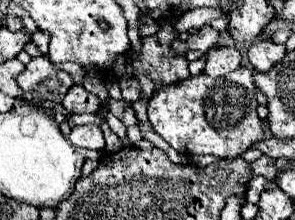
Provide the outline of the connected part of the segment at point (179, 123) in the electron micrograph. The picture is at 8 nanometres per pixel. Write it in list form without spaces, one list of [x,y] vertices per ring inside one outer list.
[[[240,66],[232,74],[224,78],[208,78],[206,74],[192,76],[182,80],[180,84],[164,86],[150,102],[148,102],[148,122],[152,128],[180,154],[214,154],[218,158],[236,158],[252,148],[254,142],[264,140],[264,124],[256,114],[256,98],[254,98],[254,78],[252,70]]]

